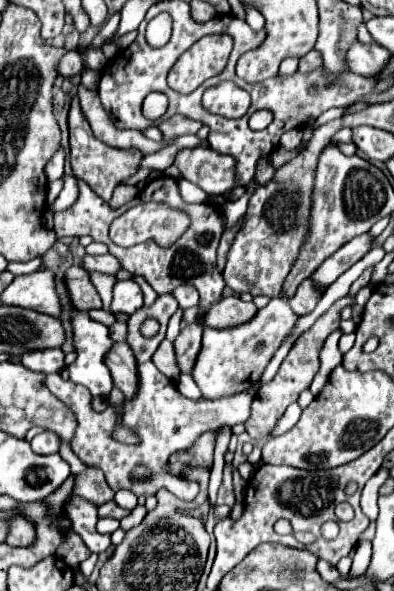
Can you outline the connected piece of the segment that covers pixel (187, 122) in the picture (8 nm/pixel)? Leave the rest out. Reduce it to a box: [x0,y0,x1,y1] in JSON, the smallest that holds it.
[157,115,201,143]

